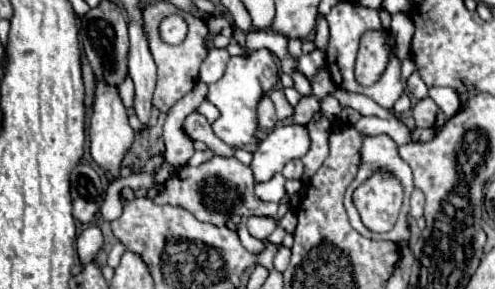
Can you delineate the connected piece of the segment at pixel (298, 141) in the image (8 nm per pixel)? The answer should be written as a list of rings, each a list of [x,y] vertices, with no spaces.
[[[288,123],[272,129],[254,151],[254,159],[250,163],[254,181],[270,181],[270,177],[280,173],[288,161],[306,155],[308,147],[310,139],[306,127]]]

